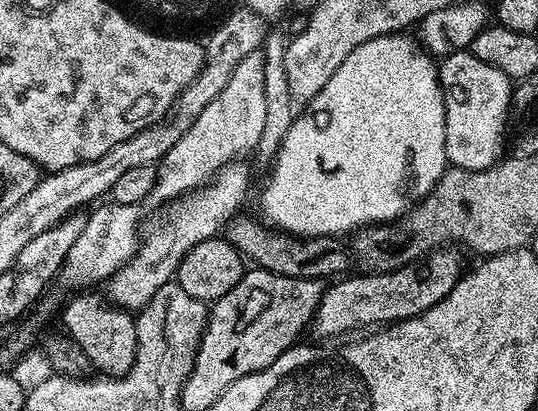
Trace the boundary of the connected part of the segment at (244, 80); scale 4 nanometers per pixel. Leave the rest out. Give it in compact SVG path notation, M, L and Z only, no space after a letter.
M258 51L247 55L247 59L242 59L239 67L231 71L231 79L227 79L227 87L207 103L203 115L187 127L187 135L167 151L165 158L157 165L157 182L153 187L151 194L152 200L172 202L182 195L192 194L201 188L202 185L213 180L213 174L223 168L229 161L235 161L244 158L244 153L252 154L259 143L259 135L263 135L264 116L267 115L267 95L263 95L263 75L265 74L265 55Z

